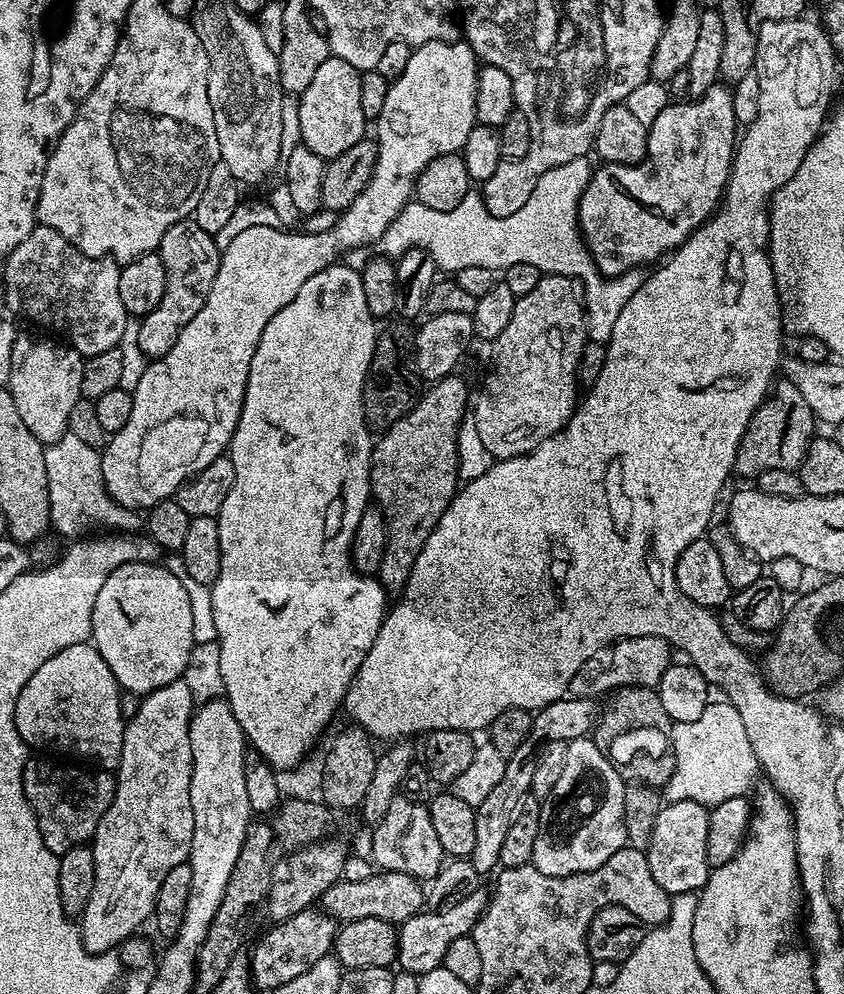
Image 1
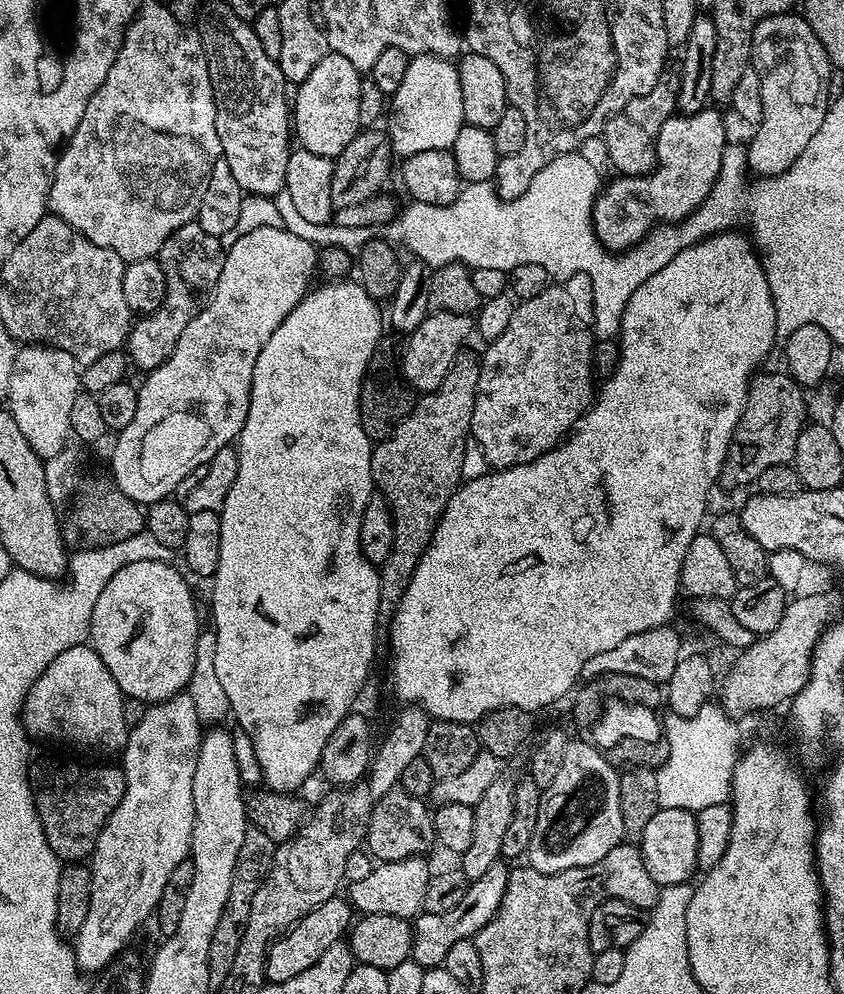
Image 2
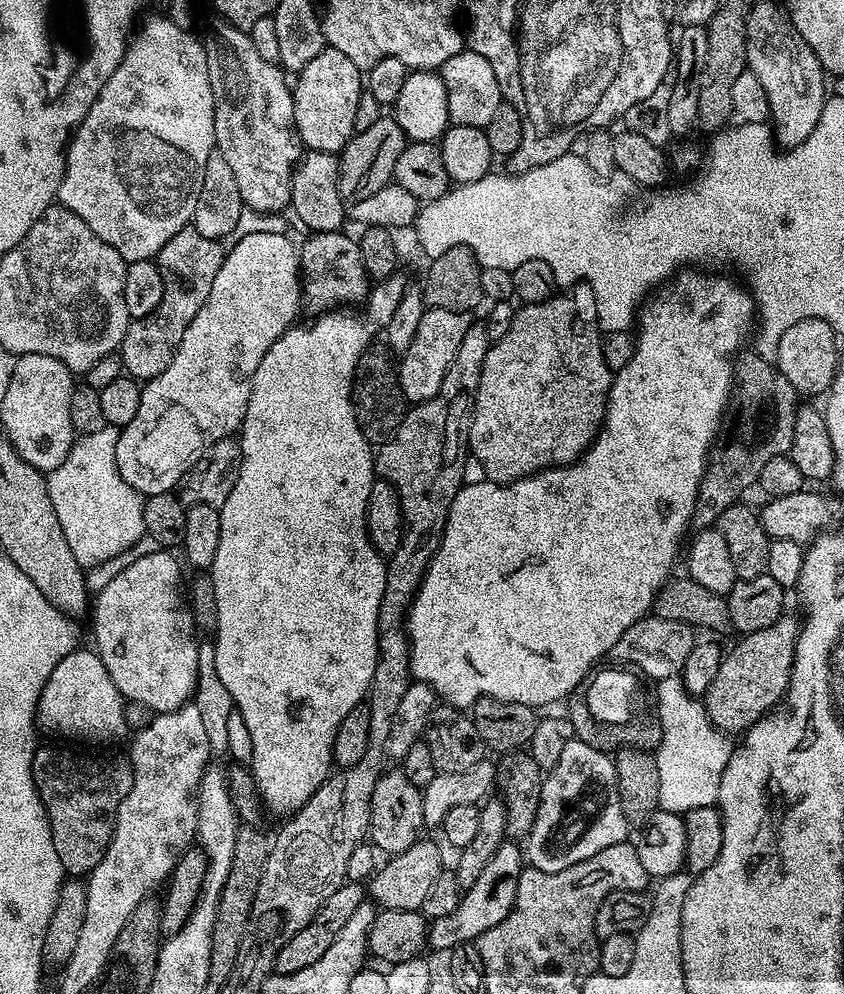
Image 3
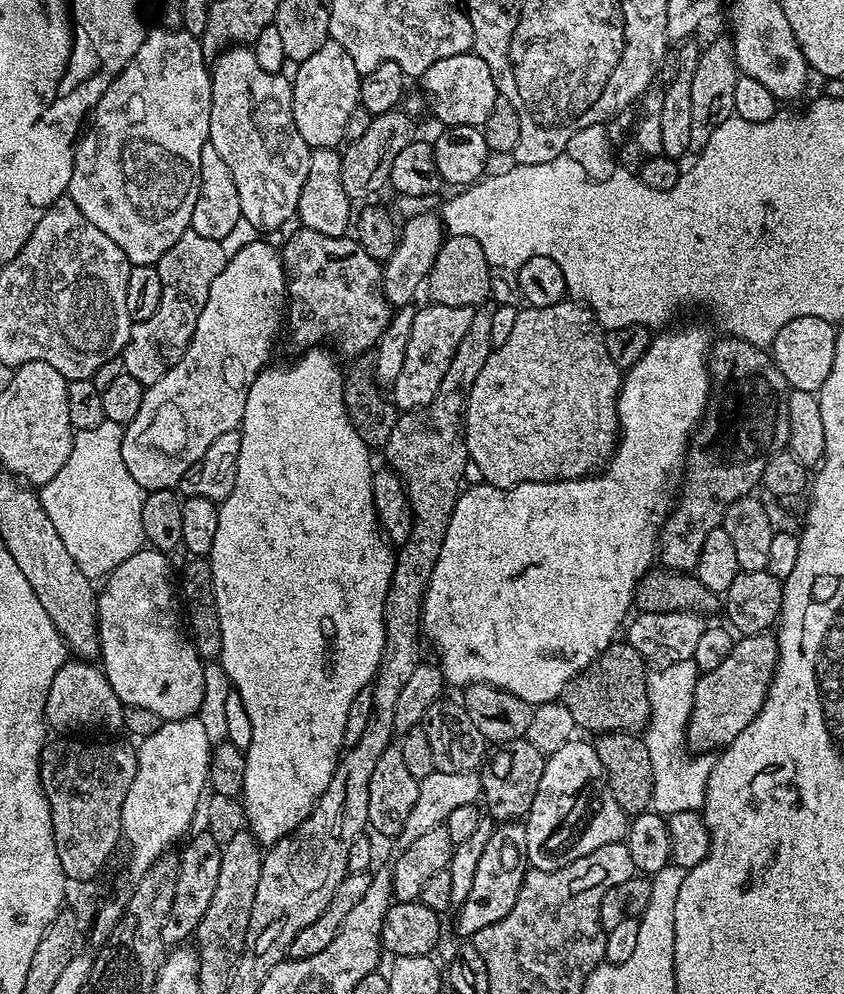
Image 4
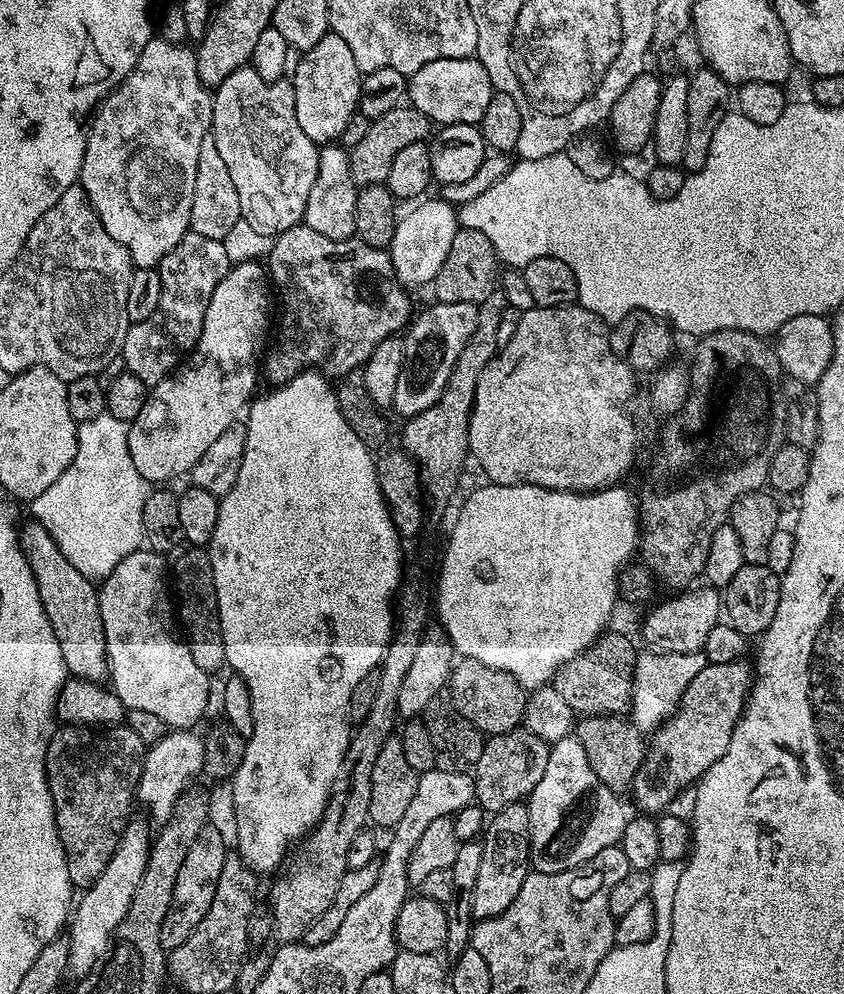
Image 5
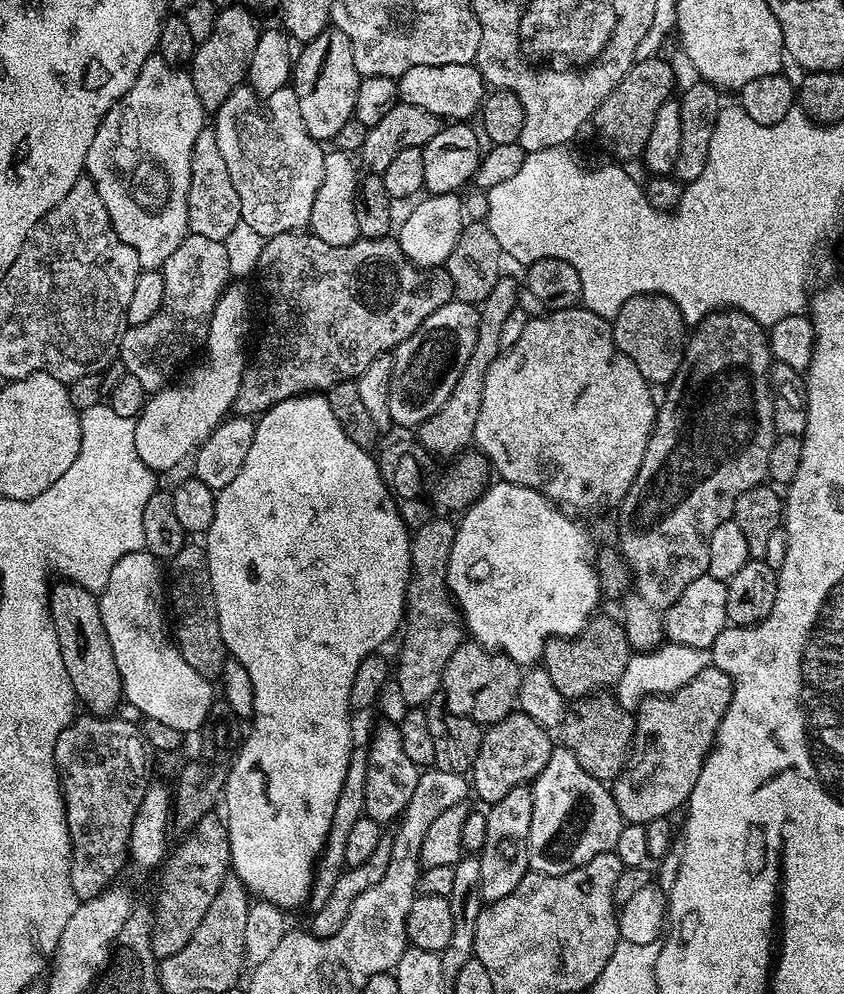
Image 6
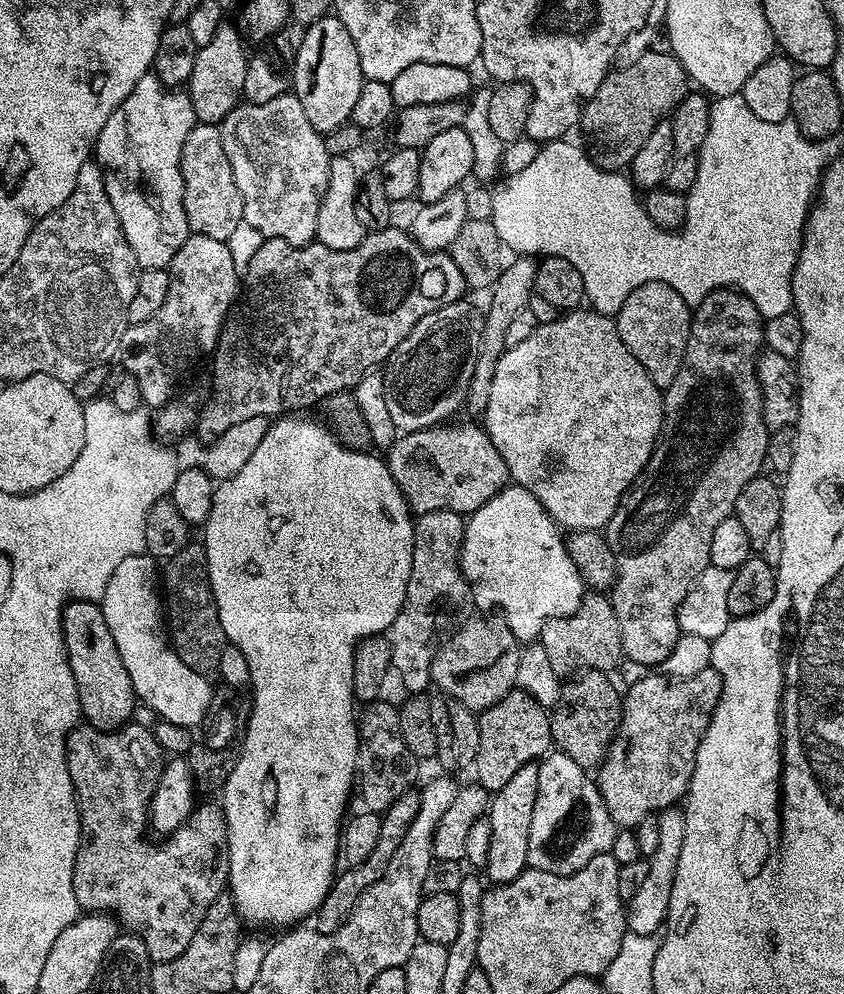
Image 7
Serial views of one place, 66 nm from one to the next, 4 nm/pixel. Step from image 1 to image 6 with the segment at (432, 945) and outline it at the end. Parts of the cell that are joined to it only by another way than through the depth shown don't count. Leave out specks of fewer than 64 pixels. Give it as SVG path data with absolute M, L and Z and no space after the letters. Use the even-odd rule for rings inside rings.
M524 786L510 790L506 798L491 805L486 812L486 842L478 853L482 870L482 898L490 904L506 898L529 872L528 839L530 818L534 814L533 794Z

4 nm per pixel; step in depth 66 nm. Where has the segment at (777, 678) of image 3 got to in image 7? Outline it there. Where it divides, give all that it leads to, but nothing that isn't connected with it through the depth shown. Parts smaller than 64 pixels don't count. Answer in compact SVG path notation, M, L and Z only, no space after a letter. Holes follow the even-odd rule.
M710 666L698 670L698 674L683 678L659 675L641 675L640 679L625 691L618 737L613 739L607 756L599 764L594 776L602 794L602 802L606 802L606 810L610 810L610 818L624 830L635 829L636 824L647 816L656 816L665 808L679 805L687 797L696 751L708 729L708 723L712 721L718 698L722 694L722 678Z

